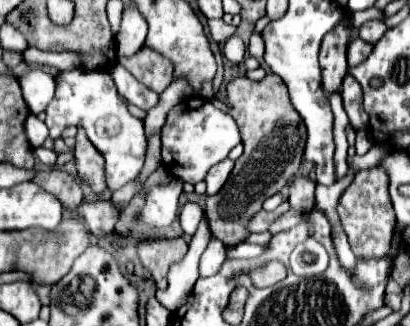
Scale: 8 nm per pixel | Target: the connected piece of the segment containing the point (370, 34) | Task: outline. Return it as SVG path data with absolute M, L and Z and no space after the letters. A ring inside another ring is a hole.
M368 20L362 24L362 28L358 30L358 36L370 44L374 44L376 40L380 40L380 36L386 32L386 24L380 20Z

